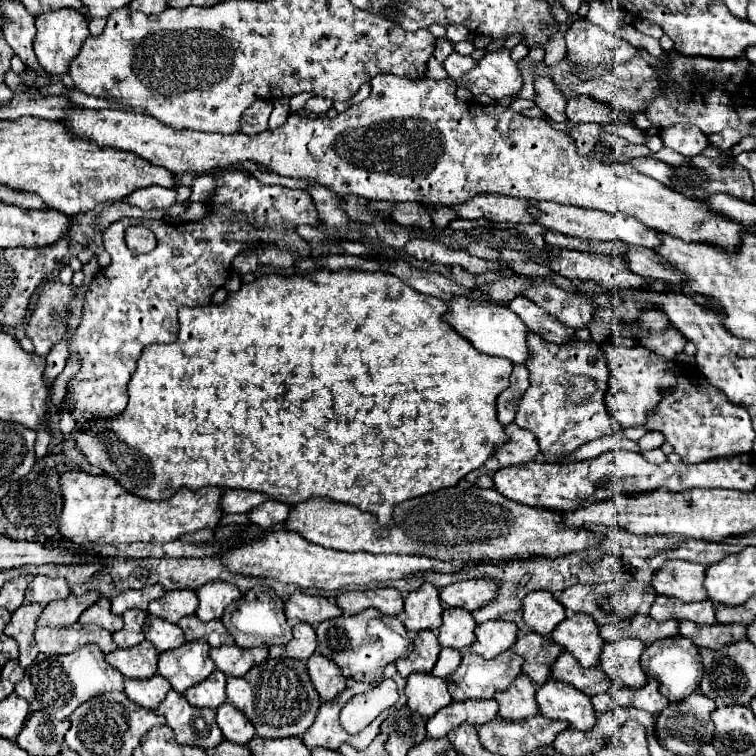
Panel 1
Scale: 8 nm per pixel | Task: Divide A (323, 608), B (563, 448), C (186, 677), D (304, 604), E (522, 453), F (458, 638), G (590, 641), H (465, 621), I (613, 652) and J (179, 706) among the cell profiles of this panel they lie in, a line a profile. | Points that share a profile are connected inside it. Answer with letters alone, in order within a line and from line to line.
A D
B
C
E
F H
G
I
J

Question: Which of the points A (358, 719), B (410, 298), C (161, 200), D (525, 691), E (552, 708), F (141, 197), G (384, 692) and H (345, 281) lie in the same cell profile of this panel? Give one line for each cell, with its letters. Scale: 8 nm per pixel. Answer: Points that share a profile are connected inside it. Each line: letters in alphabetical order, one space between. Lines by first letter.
A G
B H
C F
D
E

